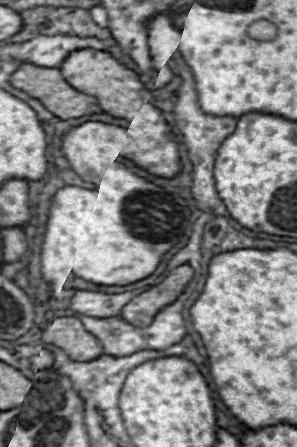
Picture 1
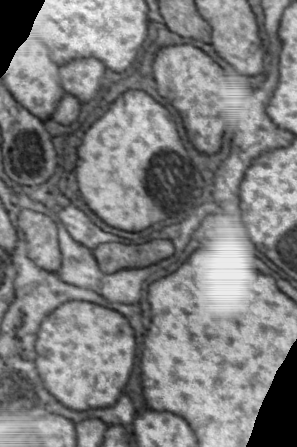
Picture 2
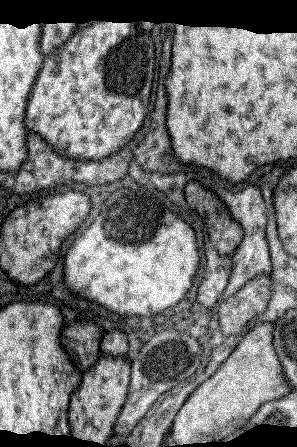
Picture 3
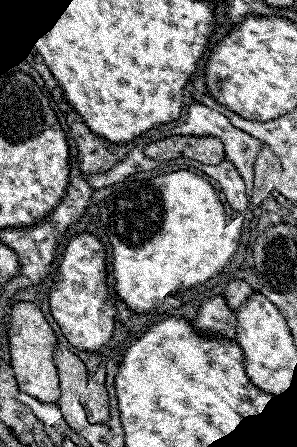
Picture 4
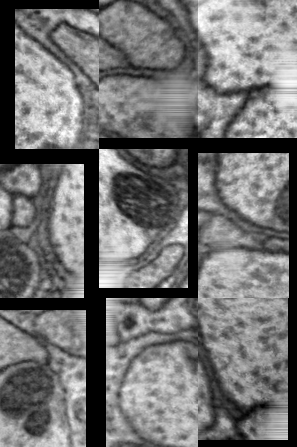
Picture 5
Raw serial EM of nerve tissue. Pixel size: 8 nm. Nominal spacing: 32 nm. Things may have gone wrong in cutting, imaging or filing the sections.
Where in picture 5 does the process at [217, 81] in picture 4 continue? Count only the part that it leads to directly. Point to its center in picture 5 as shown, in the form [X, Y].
[176, 394]

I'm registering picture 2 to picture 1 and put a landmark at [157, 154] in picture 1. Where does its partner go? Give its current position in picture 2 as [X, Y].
[205, 123]

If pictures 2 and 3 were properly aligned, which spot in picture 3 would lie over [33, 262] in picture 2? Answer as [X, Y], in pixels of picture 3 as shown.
[268, 301]

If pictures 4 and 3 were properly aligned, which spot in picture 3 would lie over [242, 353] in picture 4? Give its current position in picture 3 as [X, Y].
[80, 387]

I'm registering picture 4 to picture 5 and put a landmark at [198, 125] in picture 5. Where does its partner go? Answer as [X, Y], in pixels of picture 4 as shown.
[50, 246]

